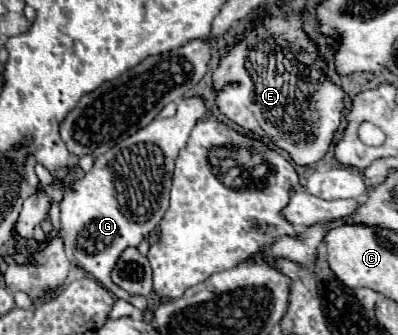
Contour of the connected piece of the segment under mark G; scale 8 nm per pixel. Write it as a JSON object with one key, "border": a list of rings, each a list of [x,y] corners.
{"border":[[[201,97],[181,99],[175,117],[153,119],[147,127],[99,155],[93,169],[73,183],[75,191],[65,193],[61,201],[61,237],[63,243],[67,243],[67,253],[71,253],[75,263],[93,275],[105,289],[119,299],[131,301],[139,311],[147,309],[147,301],[143,297],[129,297],[119,289],[111,281],[111,269],[127,247],[137,247],[159,227],[169,205],[175,157],[179,149],[187,145],[193,125],[203,117],[207,117],[207,109]]]}

